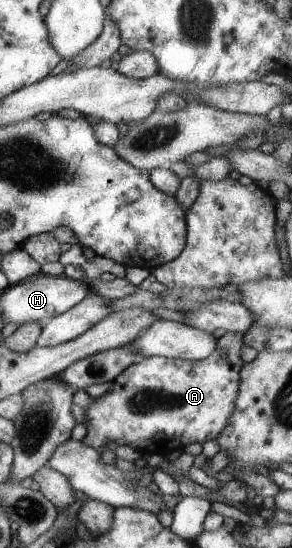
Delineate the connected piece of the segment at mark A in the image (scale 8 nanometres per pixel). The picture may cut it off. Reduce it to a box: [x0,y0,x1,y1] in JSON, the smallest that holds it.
[80,332,244,456]

